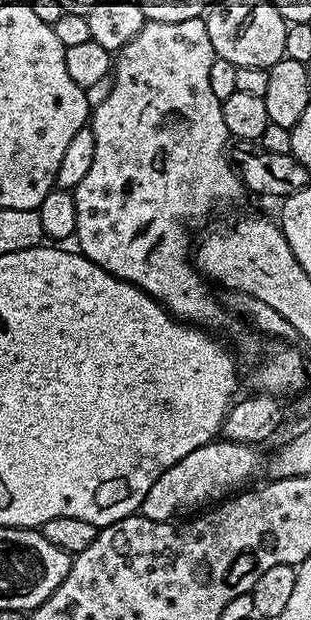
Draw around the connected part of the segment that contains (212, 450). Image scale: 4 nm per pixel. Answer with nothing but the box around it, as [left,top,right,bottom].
[140,439,257,523]

